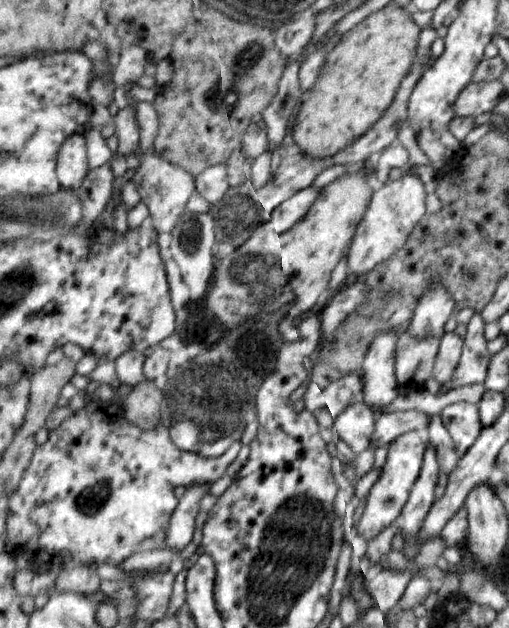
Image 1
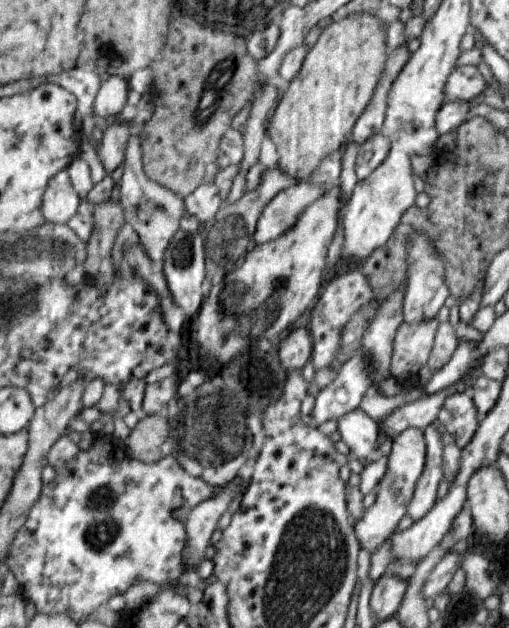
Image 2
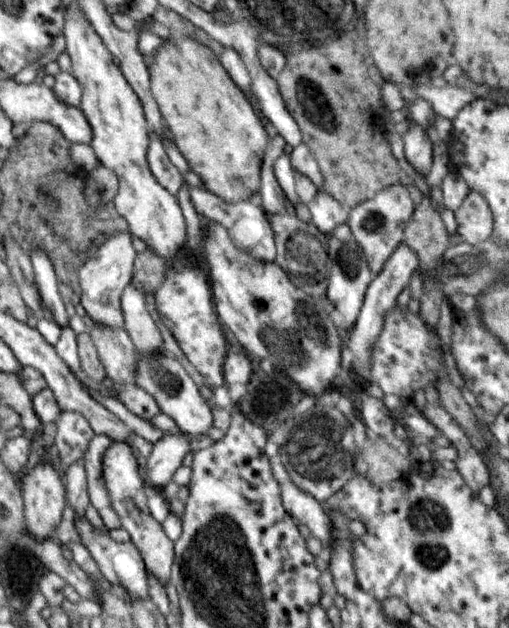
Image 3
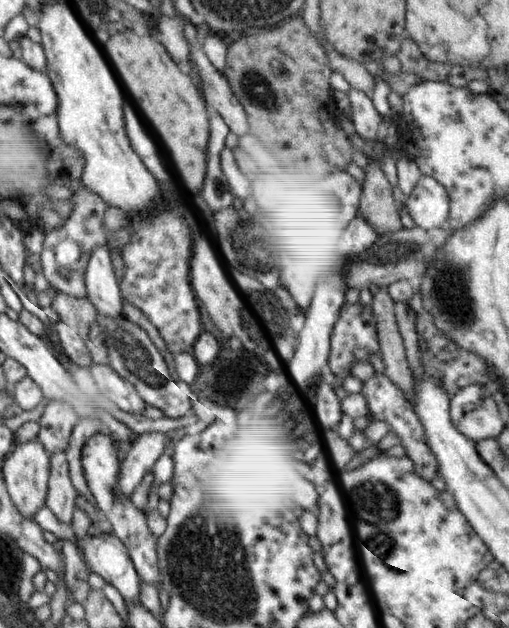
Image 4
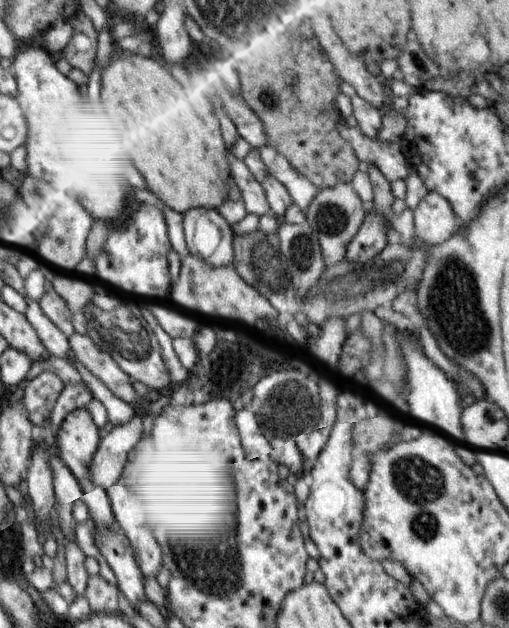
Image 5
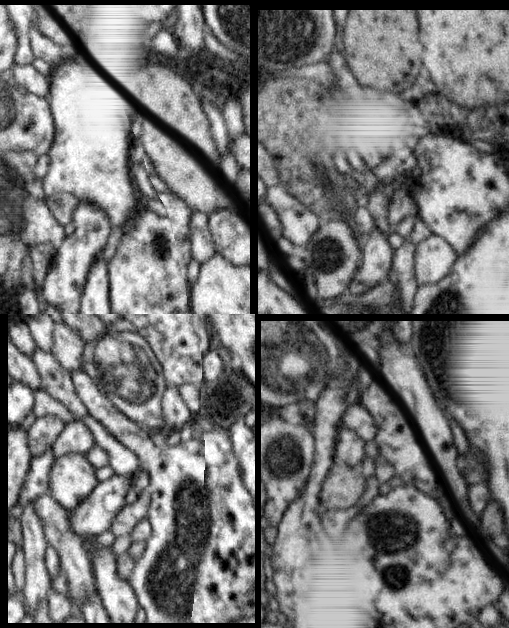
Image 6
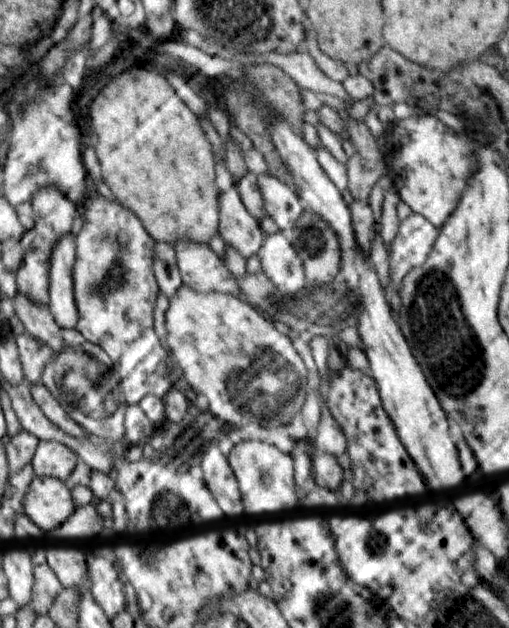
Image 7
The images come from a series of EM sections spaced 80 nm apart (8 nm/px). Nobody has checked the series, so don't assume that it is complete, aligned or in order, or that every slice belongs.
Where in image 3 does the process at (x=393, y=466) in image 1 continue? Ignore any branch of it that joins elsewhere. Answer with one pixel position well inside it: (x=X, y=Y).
(x=126, y=489)

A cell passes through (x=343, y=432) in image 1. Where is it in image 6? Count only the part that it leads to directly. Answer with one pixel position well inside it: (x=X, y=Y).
(x=96, y=515)

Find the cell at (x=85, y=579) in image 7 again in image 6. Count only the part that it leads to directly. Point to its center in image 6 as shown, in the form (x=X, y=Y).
(x=74, y=559)

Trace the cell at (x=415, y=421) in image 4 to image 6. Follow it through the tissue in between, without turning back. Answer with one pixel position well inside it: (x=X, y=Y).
(x=402, y=432)

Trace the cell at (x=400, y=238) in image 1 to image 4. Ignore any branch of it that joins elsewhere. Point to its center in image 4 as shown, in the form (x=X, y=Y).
(x=90, y=109)

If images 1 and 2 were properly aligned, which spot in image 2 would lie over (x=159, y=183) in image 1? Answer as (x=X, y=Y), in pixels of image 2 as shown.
(x=145, y=211)

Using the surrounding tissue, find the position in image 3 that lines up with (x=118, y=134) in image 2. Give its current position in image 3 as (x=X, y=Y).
(x=418, y=150)

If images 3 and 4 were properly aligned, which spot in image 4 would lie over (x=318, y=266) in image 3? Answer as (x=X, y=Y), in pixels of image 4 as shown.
(x=268, y=251)

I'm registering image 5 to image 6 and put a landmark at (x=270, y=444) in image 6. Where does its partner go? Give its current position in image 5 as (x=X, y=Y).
(x=270, y=401)

